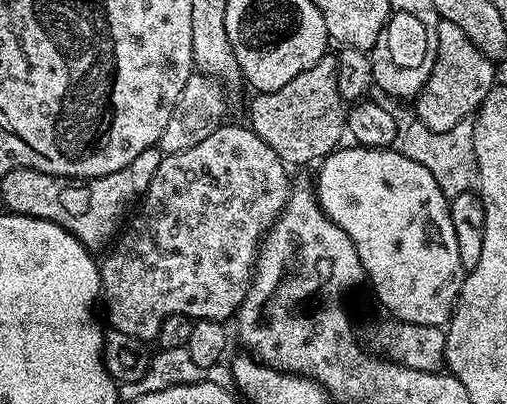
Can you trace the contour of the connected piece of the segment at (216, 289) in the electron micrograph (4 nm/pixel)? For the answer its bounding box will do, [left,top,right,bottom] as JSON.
[100,124,292,340]

